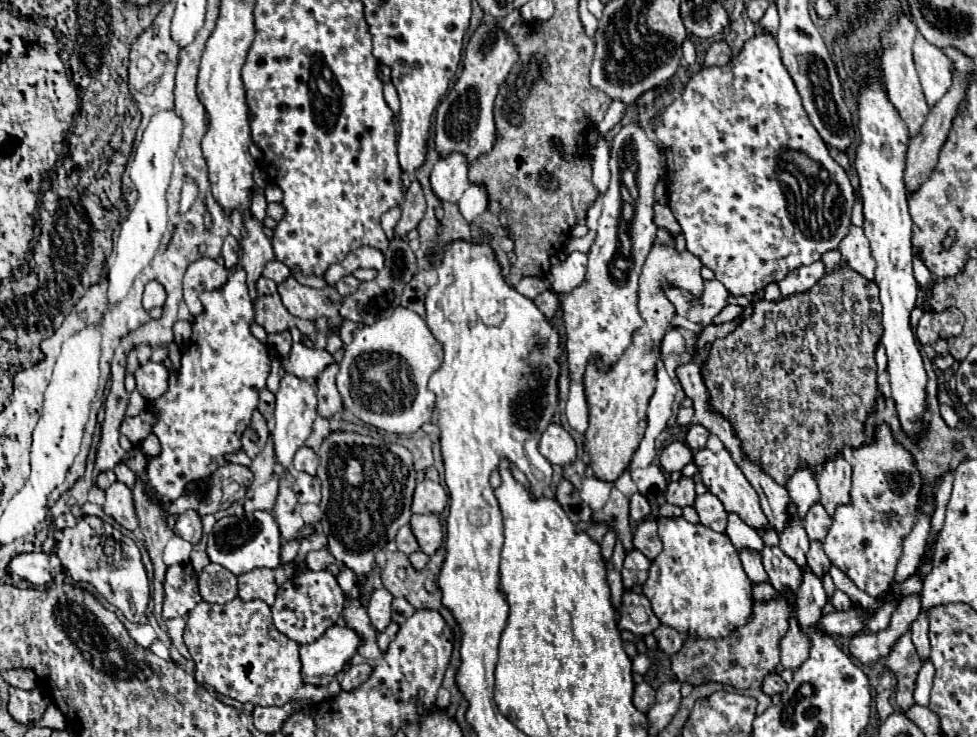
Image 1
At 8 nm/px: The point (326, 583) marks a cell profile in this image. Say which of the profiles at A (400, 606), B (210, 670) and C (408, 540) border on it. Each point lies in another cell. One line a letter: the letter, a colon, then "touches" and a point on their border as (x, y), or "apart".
A: apart
B: touches (281, 631)
C: apart

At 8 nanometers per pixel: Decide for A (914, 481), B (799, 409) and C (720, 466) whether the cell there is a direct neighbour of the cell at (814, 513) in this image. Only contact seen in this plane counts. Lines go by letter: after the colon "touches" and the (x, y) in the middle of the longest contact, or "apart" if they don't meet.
A: touches (827, 530)
B: apart
C: apart

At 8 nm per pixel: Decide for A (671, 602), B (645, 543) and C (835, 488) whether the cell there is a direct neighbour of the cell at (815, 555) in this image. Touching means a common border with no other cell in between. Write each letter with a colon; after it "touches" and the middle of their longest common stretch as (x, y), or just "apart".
A: apart
B: apart
C: apart

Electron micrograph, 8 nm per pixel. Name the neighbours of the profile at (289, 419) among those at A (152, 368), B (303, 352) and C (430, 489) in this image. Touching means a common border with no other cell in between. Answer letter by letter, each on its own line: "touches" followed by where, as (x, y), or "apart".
A: apart
B: touches (298, 377)
C: apart

